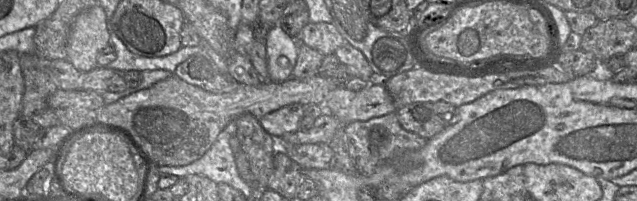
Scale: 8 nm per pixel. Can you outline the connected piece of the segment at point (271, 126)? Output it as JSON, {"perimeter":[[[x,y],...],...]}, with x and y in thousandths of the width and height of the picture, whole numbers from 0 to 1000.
{"perimeter":[[[465,512],[414,572],[407,612],[419,662],[440,701],[444,672],[468,647],[468,612],[476,577],[476,522]]]}

